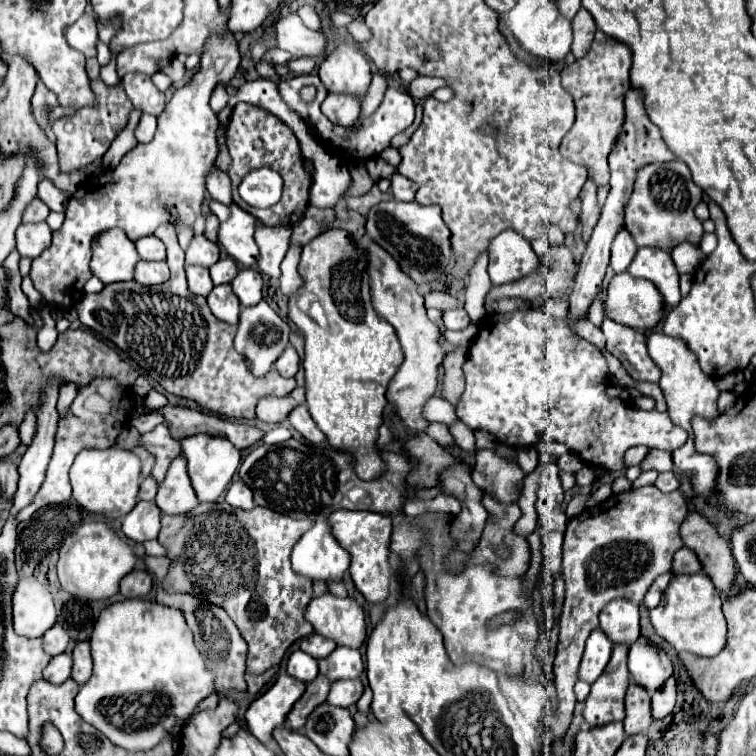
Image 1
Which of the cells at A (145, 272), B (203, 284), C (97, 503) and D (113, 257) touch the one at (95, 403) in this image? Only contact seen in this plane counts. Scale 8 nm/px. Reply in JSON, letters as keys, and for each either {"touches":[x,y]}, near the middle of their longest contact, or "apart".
{"A":"apart","B":"apart","C":{"touches":[74,460]},"D":"apart"}

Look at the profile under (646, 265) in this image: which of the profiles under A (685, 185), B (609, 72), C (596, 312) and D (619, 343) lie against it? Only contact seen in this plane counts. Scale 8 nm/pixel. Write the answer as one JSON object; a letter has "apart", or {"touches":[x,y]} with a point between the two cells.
{"A":{"touches":[655,247]},"B":"apart","C":"apart","D":"apart"}

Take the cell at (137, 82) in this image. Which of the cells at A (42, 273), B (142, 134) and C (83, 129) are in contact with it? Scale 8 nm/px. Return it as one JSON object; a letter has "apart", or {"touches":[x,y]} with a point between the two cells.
{"A":{"touches":[164,107]},"B":{"touches":[151,114]},"C":{"touches":[127,96]}}

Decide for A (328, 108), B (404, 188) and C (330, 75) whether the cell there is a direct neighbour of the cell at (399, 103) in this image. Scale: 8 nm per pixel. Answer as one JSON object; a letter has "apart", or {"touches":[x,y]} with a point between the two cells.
{"A":{"touches":[328,118]},"B":"apart","C":{"touches":[322,82]}}

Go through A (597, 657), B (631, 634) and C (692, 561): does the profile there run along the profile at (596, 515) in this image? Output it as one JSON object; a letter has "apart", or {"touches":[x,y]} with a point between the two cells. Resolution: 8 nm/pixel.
{"A":{"touches":[583,651]},"B":{"touches":[611,601]},"C":{"touches":[673,557]}}

